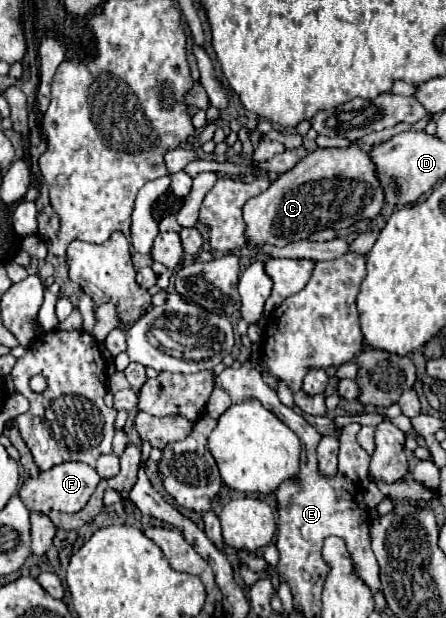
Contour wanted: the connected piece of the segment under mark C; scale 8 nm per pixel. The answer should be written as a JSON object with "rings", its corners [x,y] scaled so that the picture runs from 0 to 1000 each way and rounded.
{"rings":[[[805,235],[711,238],[657,277],[626,283],[612,299],[558,322],[545,335],[549,387],[563,400],[639,400],[652,390],[693,387],[697,377],[787,367],[809,354],[841,354],[863,332],[863,312],[827,244]]]}

